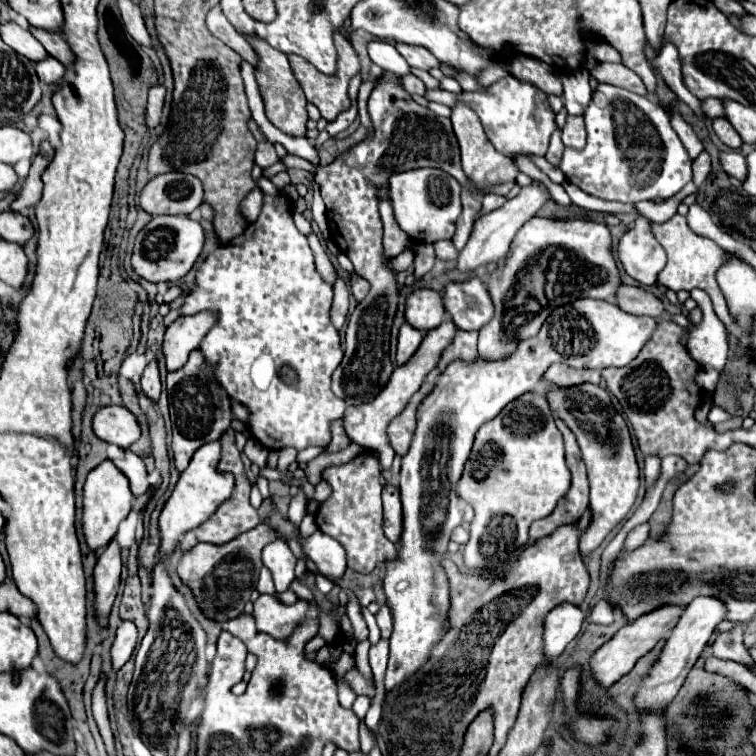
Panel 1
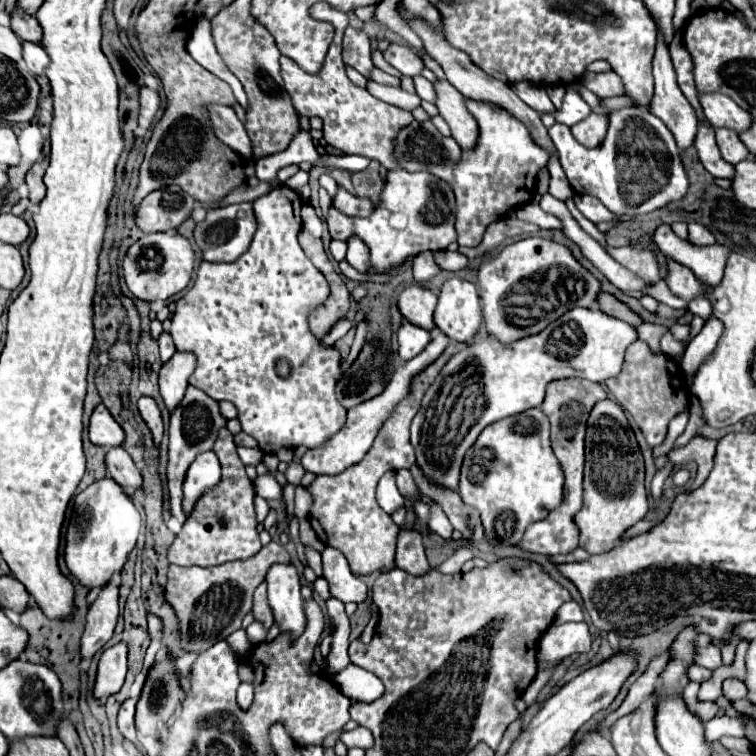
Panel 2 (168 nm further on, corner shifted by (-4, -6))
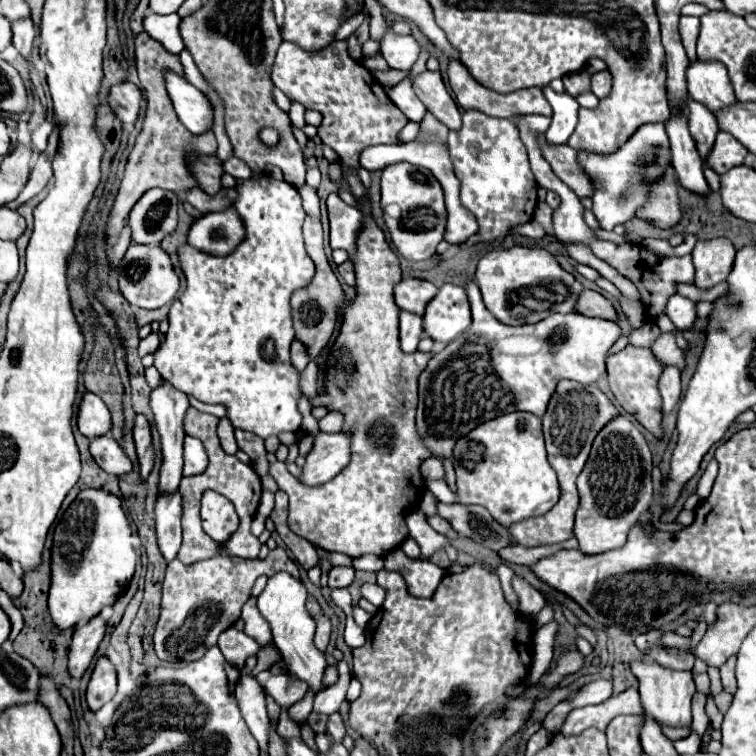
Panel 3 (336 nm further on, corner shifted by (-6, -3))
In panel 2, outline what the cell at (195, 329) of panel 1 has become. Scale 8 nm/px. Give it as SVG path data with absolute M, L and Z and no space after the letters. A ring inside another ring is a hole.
M176 352L160 368L160 398L166 404L166 410L172 410L182 402L182 396L188 388L188 378L196 368L196 360L188 352Z

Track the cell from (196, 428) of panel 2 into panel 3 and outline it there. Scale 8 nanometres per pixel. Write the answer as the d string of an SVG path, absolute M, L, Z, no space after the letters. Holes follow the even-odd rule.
M162 493L156 501L156 535L166 561L172 561L182 543L182 499L180 493Z

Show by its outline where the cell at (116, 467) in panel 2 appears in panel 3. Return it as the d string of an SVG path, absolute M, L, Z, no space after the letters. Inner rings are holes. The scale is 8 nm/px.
M104 435L90 441L90 453L100 465L102 471L114 473L114 475L128 475L132 471L132 463L128 455L122 451L122 447L114 441L114 437Z

